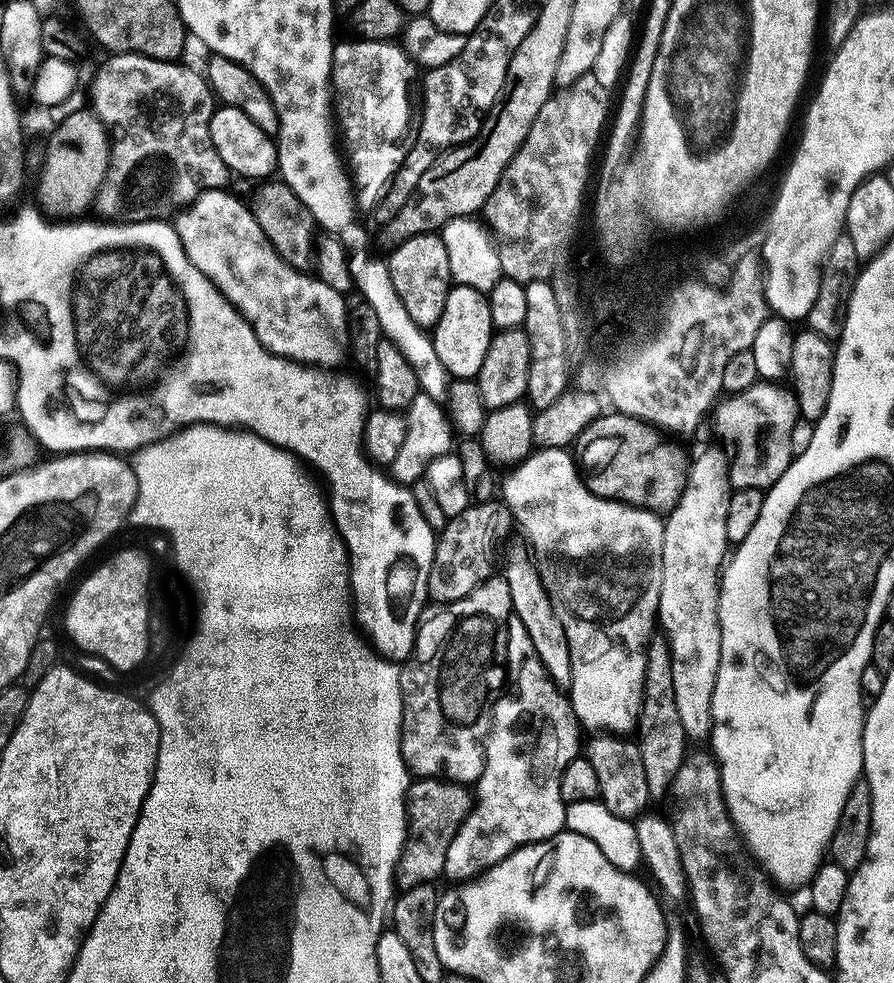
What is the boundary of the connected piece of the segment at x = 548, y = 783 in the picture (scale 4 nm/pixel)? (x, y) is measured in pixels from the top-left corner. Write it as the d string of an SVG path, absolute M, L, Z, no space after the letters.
M532 646L520 648L517 652L515 649L511 653L506 676L510 683L492 706L492 728L488 731L484 746L484 769L474 785L472 809L462 822L458 834L454 834L450 850L446 850L444 876L452 879L452 882L466 882L475 878L509 856L514 849L551 840L559 832L565 831L566 805L562 798L562 774L566 766L570 766L570 762L581 755L582 725L576 719L571 699L551 679Z

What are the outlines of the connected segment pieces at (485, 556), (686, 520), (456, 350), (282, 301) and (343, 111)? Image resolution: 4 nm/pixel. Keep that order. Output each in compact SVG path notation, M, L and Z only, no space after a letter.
M493 498L485 504L469 503L468 508L462 510L462 514L449 519L444 531L439 533L434 562L430 566L428 575L428 595L433 601L437 600L437 605L453 604L455 600L466 598L479 584L483 584L489 576L493 575L492 563L496 560L496 548L500 548L504 544L503 516L508 515L508 505Z
M708 448L700 457L691 461L688 481L684 493L673 512L664 520L664 541L662 542L662 594L658 624L666 633L668 649L674 666L674 702L678 702L678 718L682 718L682 730L689 741L707 741L712 734L712 695L714 678L720 665L720 577L730 552L726 538L726 506L733 494L728 482L729 453L720 448Z
M453 286L448 292L446 306L442 306L442 318L438 318L436 327L430 332L436 360L449 372L447 375L452 378L474 378L482 366L482 358L486 358L493 335L487 295L470 286Z
M209 188L201 191L187 208L175 213L174 227L186 250L186 258L190 258L190 262L198 266L198 270L202 270L206 278L210 278L213 286L244 315L258 342L267 352L308 366L336 366L332 364L346 356L350 348L350 308L349 305L344 305L345 293L334 290L334 286L326 286L326 282L322 282L319 276L285 262L276 253L266 234L262 234L262 226L258 226L251 207L230 193L228 190Z
M348 38L345 44L337 43L333 47L334 120L361 213L371 213L376 207L408 153L410 129L414 124L414 108L412 112L412 100L408 97L412 70L414 63L396 42Z

